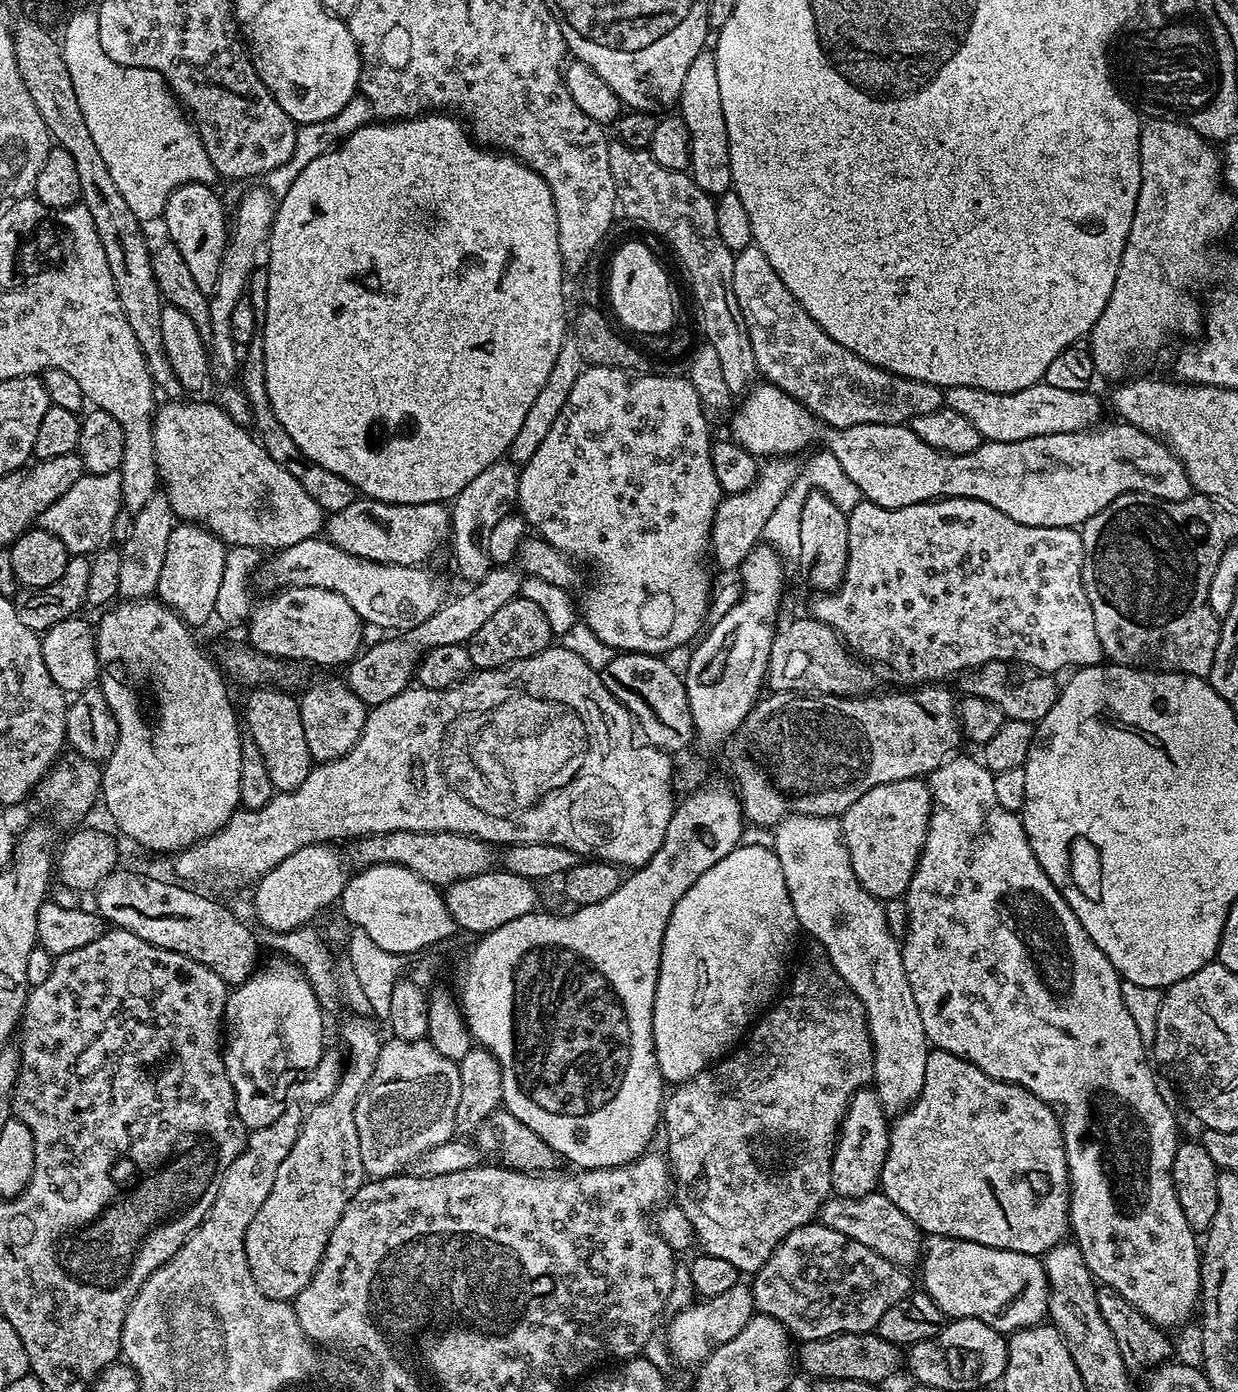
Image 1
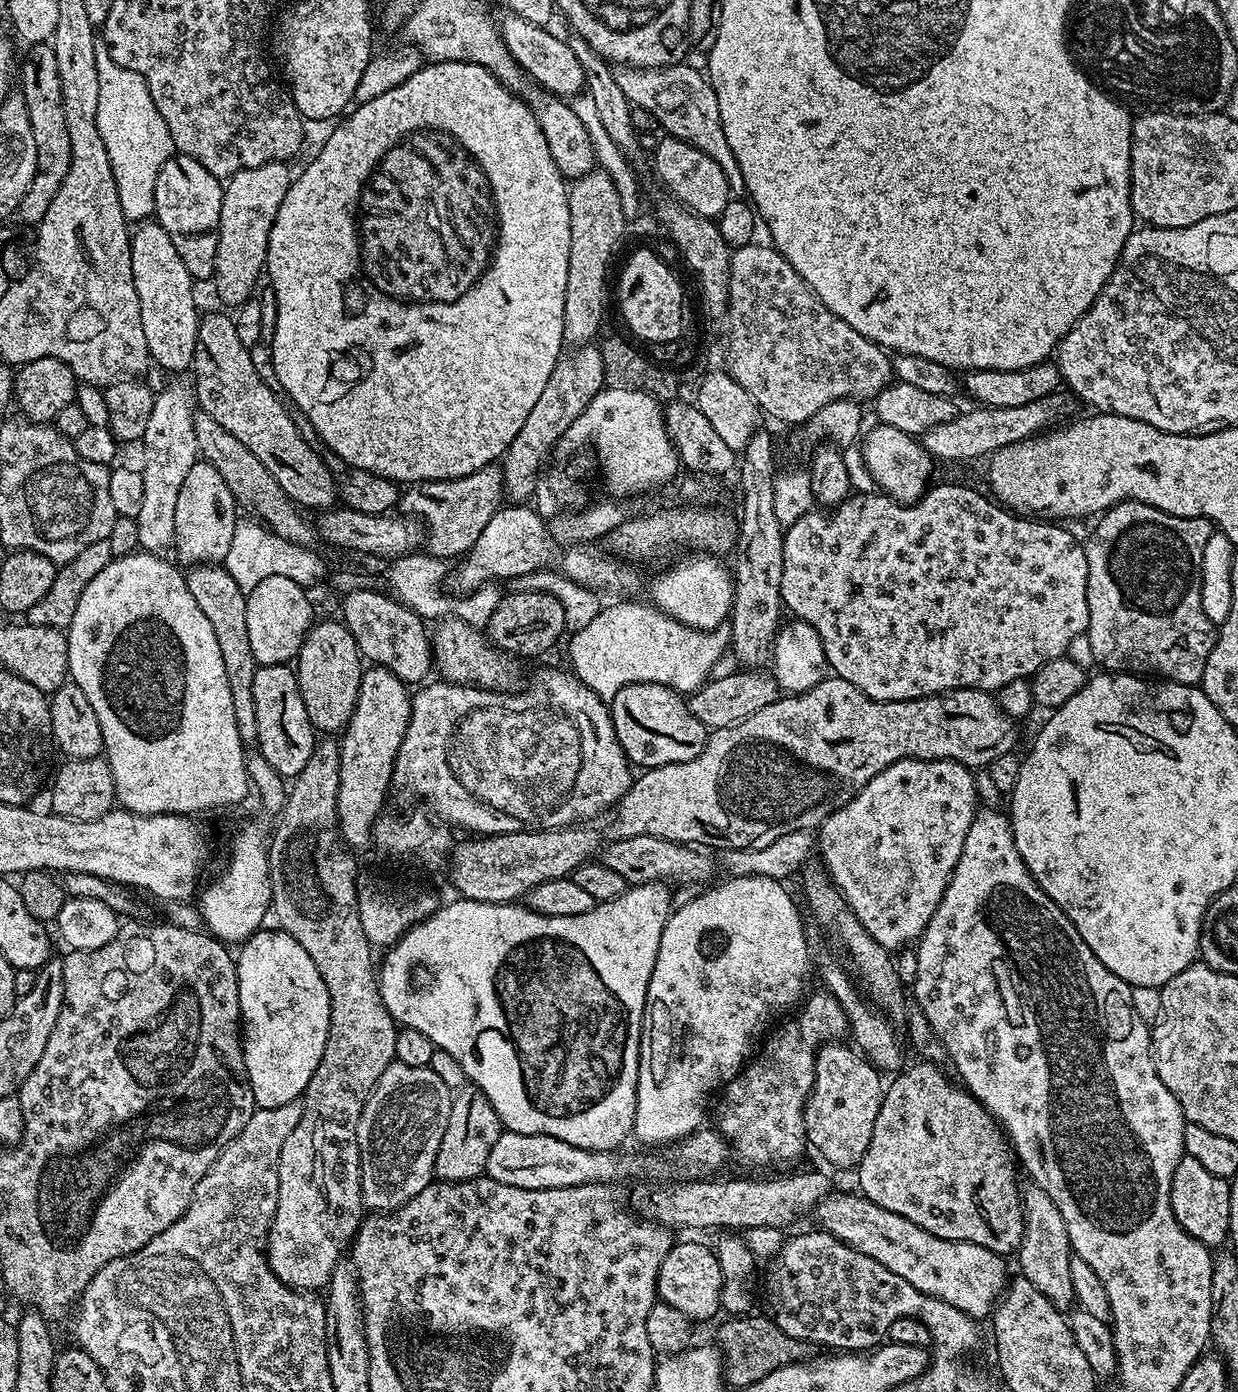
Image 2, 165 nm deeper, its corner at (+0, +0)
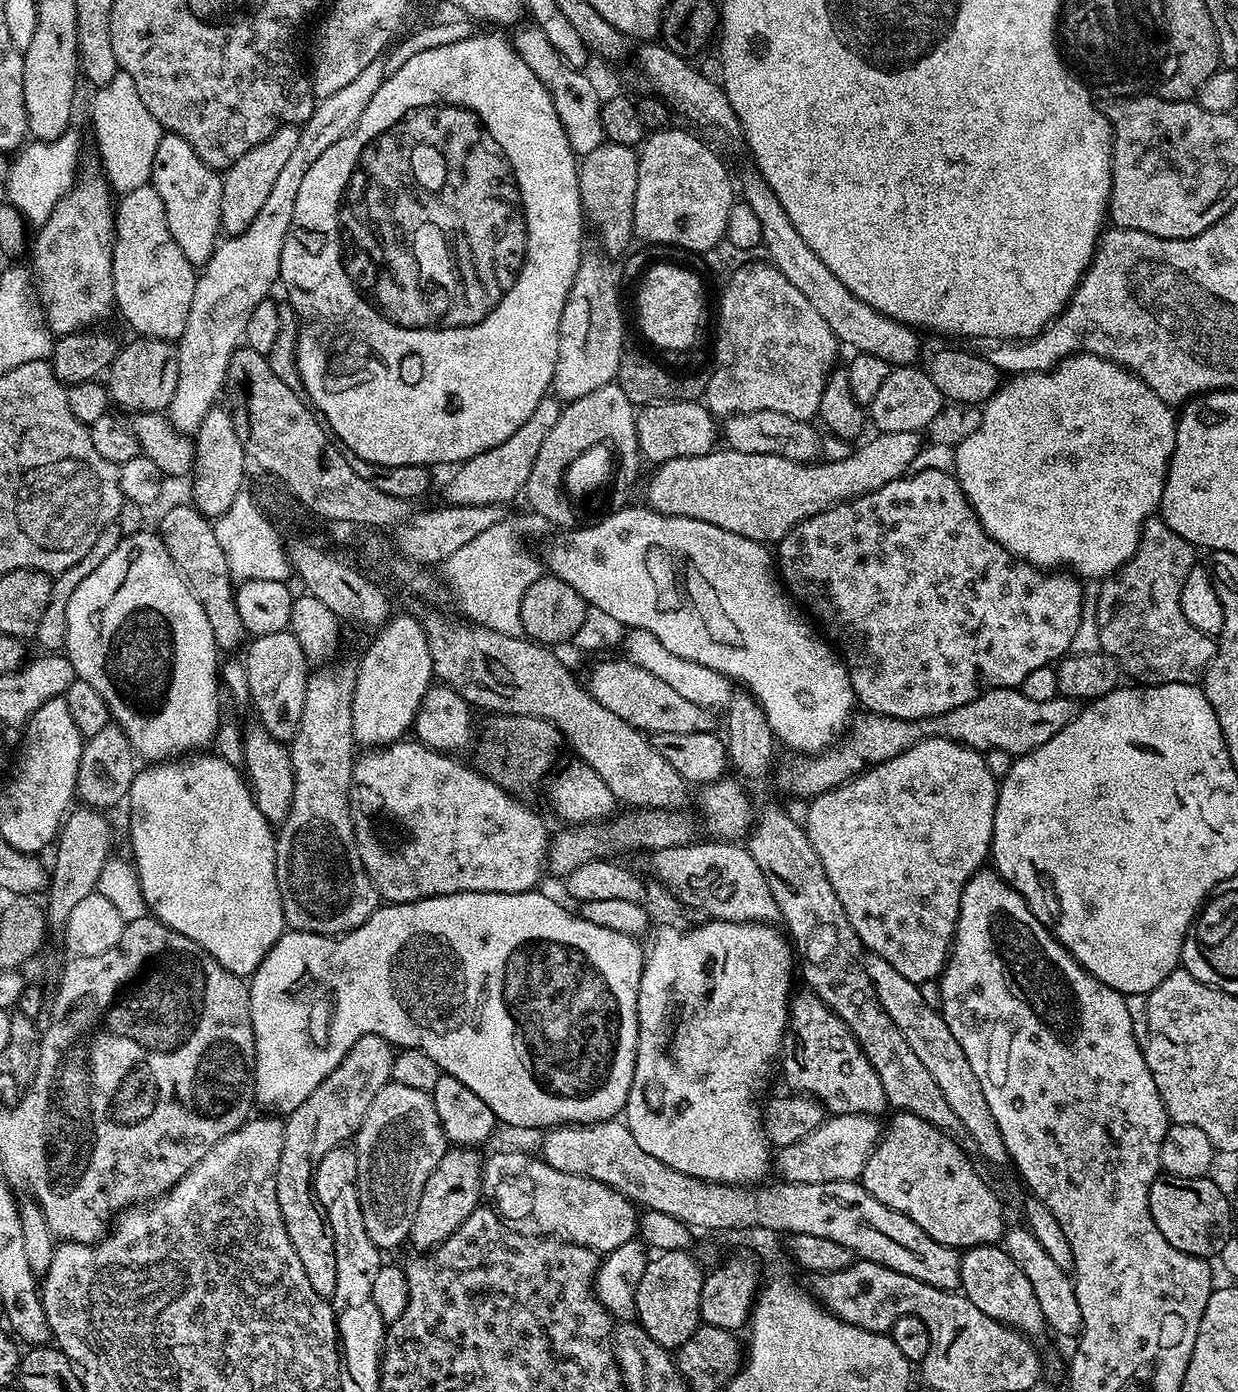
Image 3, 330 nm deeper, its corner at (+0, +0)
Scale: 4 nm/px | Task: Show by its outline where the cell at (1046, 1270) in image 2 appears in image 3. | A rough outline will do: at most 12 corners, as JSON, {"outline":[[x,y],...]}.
{"outline":[[869,955],[890,1022],[930,1070],[981,1156],[1009,1163],[962,1046],[921,985]]}

